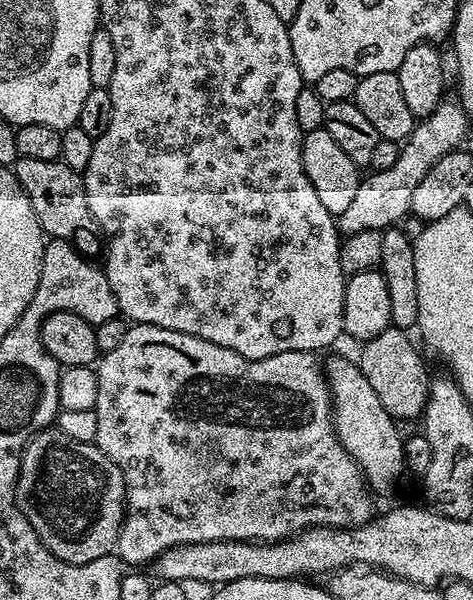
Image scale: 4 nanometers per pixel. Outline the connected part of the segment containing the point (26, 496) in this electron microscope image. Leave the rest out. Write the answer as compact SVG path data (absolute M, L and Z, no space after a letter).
M47 429L30 438L22 448L17 502L40 541L56 557L69 563L87 563L111 554L117 548L122 517L126 513L126 482L120 469L94 443L72 441L62 431Z

